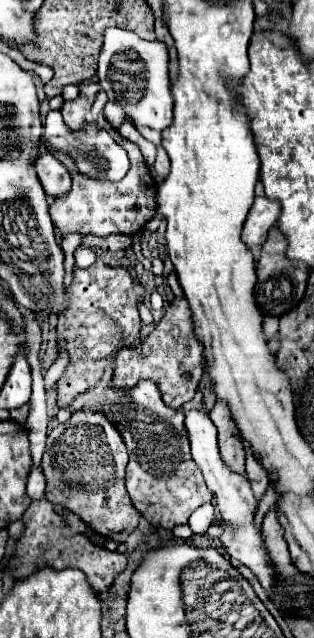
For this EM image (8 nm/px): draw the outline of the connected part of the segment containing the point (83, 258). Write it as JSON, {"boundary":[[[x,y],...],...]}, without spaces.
{"boundary":[[[82,246],[74,252],[74,256],[76,256],[76,266],[78,266],[78,268],[88,268],[88,266],[96,260],[94,250],[90,250],[90,248],[82,248]]]}

